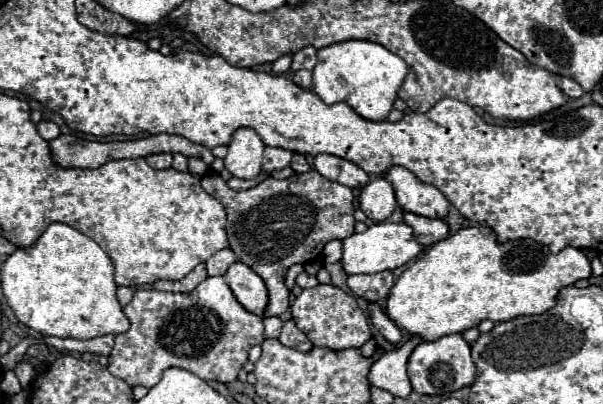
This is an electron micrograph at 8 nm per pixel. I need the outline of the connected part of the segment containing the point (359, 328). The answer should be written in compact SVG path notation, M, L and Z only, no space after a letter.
M319 284L311 290L303 290L303 296L293 302L293 320L301 332L313 342L313 346L325 346L331 350L345 350L345 348L361 348L371 338L371 328L367 318L363 316L361 308L357 306L355 298L333 284Z

